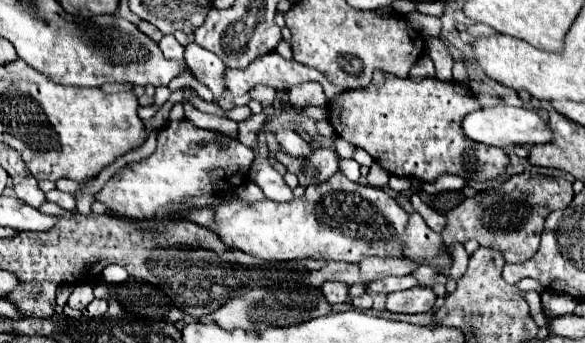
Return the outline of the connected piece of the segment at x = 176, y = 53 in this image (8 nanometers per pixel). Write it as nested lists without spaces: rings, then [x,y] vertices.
[[[164,35],[158,45],[160,45],[162,53],[164,53],[168,59],[176,59],[176,61],[184,59],[184,49],[186,49],[186,47],[180,45],[174,35]]]

